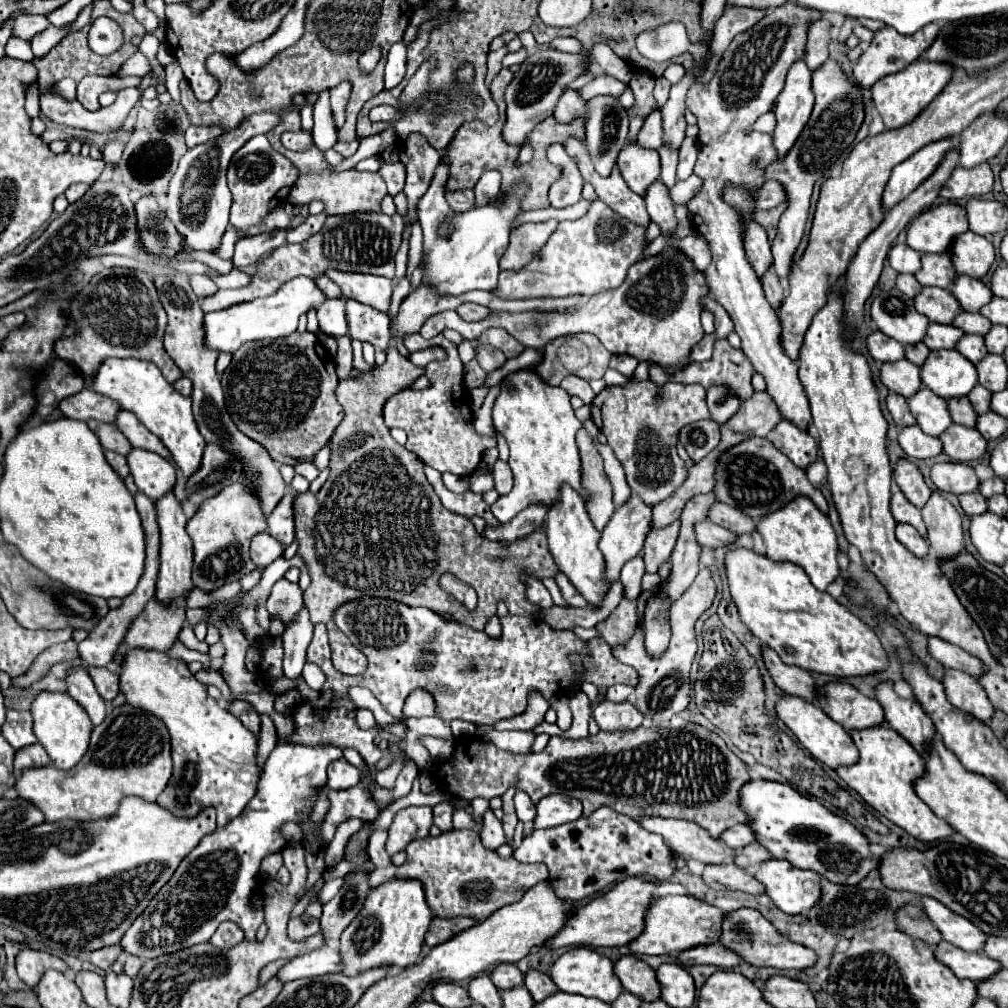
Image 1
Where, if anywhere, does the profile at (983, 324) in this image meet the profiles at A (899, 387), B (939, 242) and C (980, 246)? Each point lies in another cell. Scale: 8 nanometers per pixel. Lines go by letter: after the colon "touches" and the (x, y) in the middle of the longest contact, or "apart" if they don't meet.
A: apart
B: apart
C: apart

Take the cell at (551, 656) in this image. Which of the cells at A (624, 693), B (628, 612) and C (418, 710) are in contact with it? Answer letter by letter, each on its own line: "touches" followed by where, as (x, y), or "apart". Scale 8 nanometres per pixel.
A: touches (620, 683)
B: touches (606, 641)
C: touches (425, 690)

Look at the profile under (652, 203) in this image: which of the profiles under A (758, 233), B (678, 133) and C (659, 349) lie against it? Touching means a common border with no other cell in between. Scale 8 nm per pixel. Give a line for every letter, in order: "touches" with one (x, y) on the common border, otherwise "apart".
A: apart
B: apart
C: touches (676, 222)

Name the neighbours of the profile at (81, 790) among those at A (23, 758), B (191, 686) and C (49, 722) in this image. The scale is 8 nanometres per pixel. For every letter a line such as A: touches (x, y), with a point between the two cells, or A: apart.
A: touches (33, 767)
B: touches (169, 741)
C: touches (80, 758)

